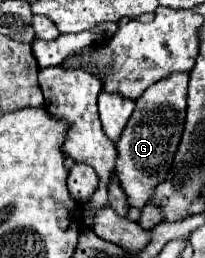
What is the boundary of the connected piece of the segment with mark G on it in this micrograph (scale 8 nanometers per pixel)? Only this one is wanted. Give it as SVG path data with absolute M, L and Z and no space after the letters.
M188 72L170 74L168 78L162 78L160 82L152 84L136 100L136 110L132 112L132 118L128 120L124 134L120 134L120 142L116 142L118 148L116 176L128 198L128 204L134 208L142 210L150 202L154 186L164 182L164 178L168 176L168 170L174 162L174 154L184 130L186 88L188 88Z

